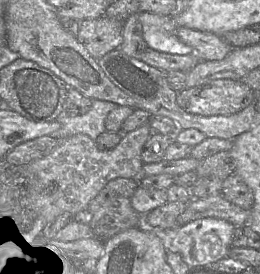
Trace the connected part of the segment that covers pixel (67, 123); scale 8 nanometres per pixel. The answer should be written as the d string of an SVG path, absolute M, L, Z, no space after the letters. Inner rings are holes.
M92 100L90 109L83 115L69 117L61 113L56 119L60 128L49 136L62 139L75 134L84 134L95 140L106 131L106 117L117 106L109 101Z

